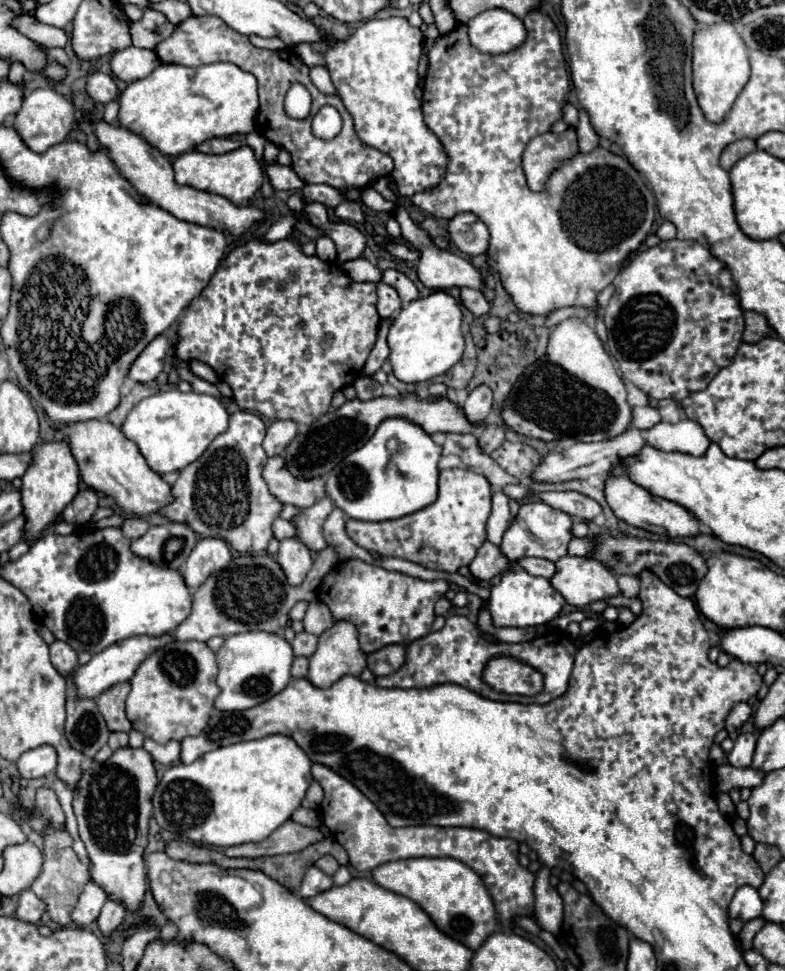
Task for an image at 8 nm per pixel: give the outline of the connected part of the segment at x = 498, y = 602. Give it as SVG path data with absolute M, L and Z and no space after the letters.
M524 569L502 575L498 585L490 587L490 617L494 627L532 627L544 625L558 617L564 597L544 577L528 575Z

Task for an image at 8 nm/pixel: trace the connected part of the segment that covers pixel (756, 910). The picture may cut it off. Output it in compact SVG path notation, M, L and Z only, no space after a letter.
M750 885L740 887L728 907L728 915L732 919L742 919L746 923L750 919L760 917L760 913L762 913L762 899L760 899L758 891Z

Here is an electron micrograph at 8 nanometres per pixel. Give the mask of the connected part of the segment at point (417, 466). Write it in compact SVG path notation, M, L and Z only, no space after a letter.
M386 419L372 439L350 453L326 477L326 493L350 519L388 521L432 505L438 497L438 459L442 447L406 419Z

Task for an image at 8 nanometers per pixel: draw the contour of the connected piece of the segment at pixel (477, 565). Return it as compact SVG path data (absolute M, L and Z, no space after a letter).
M486 541L476 553L474 561L470 563L470 573L480 581L490 581L494 575L502 573L508 565L510 561L500 553L500 549Z

